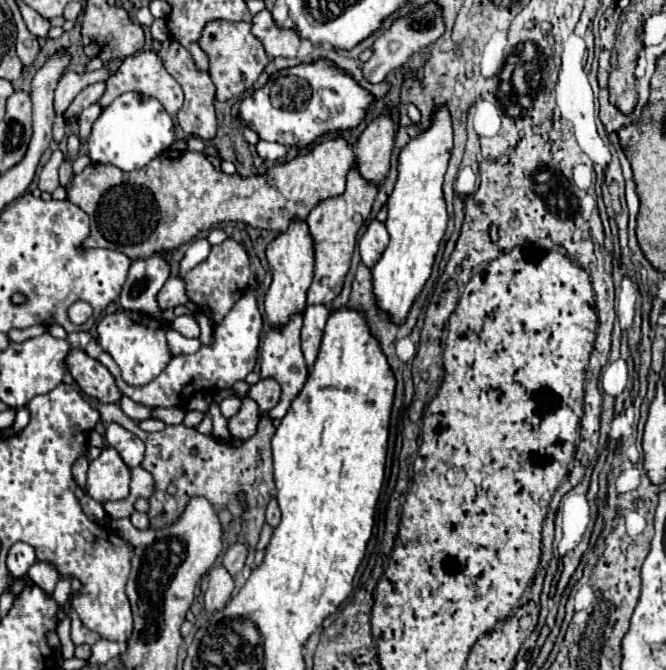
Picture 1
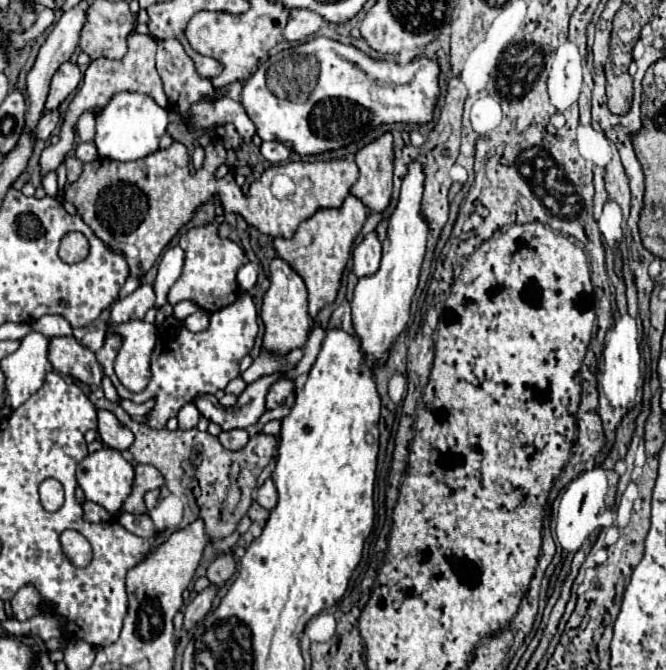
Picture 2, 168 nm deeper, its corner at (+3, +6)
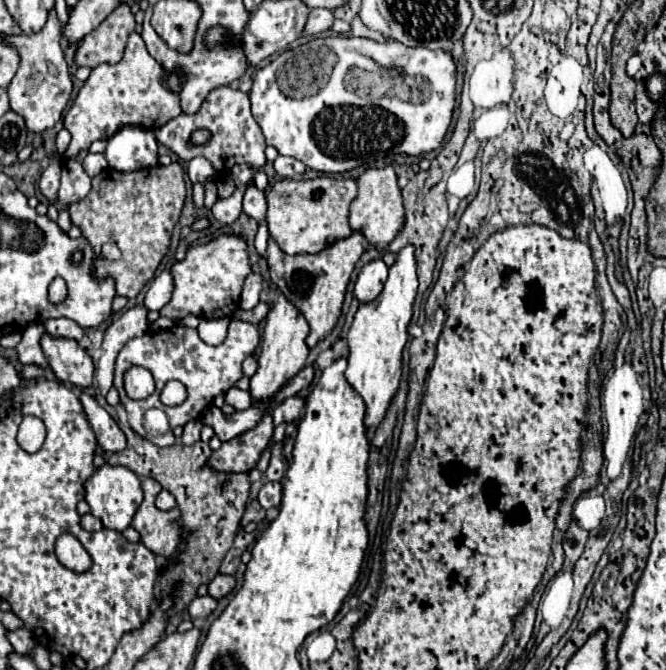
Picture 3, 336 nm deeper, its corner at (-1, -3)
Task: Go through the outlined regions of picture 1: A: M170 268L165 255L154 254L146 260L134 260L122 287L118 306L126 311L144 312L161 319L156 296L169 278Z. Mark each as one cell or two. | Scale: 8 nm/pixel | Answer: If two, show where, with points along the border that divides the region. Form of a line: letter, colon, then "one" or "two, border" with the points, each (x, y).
A: one

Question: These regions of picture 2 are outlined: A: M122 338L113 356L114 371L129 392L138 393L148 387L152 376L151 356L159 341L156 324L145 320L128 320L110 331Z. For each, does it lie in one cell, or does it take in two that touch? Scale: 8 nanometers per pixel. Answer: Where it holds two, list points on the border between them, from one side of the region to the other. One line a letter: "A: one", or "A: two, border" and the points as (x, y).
A: one

